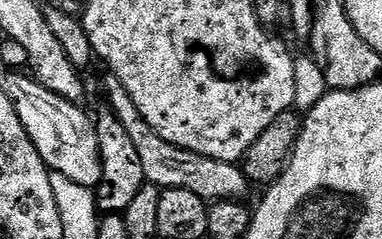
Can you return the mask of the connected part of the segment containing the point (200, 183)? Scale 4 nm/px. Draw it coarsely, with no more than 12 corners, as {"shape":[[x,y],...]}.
{"shape":[[119,80],[107,105],[130,135],[145,183],[209,204],[247,199],[237,163],[162,140]]}

